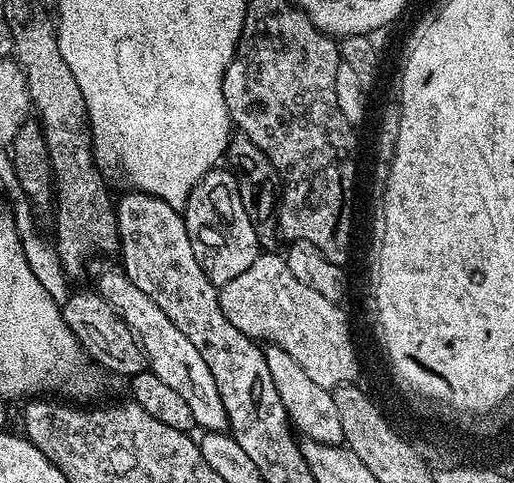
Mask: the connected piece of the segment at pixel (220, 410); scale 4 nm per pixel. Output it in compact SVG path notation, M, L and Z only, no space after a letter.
M122 270L101 272L97 294L131 328L143 349L149 370L161 377L161 381L165 381L165 385L174 389L188 403L189 409L193 409L195 427L204 432L227 431L227 414L225 407L221 405L221 395L217 393L213 373L209 373L209 365L205 365L201 353L197 353L189 337L185 337L185 333L181 333L181 329L177 329L177 325L173 325L173 321L169 321L169 317L165 317L165 313L161 313L161 309L157 309L157 305L149 301L149 297L145 297L145 293L141 293L141 289L137 289L137 285L133 285L133 281L129 281Z

